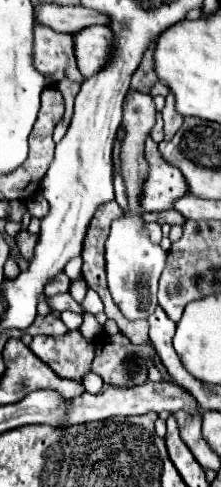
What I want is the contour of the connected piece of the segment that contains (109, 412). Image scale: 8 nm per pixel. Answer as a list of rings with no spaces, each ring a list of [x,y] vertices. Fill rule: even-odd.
[[[148,381],[146,385],[138,385],[134,389],[124,389],[124,387],[108,387],[106,391],[102,393],[96,393],[96,395],[90,395],[90,393],[84,393],[80,397],[74,397],[70,399],[70,411],[66,415],[66,425],[74,425],[74,423],[86,423],[86,421],[102,421],[102,419],[110,419],[114,415],[124,415],[124,417],[130,417],[130,415],[146,415],[146,413],[162,413],[162,411],[168,411],[168,413],[176,413],[176,411],[186,411],[190,415],[196,415],[196,413],[204,413],[202,407],[198,405],[198,401],[182,387],[174,385],[174,383],[168,383],[168,381],[162,381],[162,383],[152,383]]]

